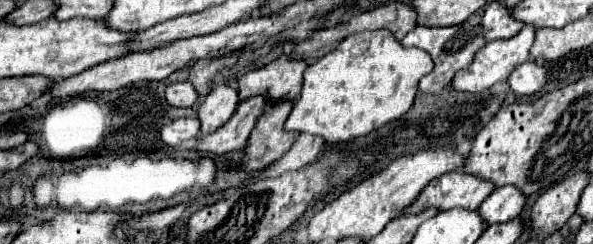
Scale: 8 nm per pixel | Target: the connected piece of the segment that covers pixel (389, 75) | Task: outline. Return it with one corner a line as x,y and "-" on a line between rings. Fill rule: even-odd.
364,31
350,35
334,51
312,63
304,71
304,85
290,117
286,119
286,131
300,131
310,135
322,135
326,143
344,143
354,137
366,135
390,121
400,119
418,93
418,81
434,69
434,63
426,51
418,47
404,47
390,31

